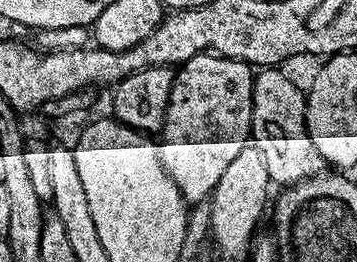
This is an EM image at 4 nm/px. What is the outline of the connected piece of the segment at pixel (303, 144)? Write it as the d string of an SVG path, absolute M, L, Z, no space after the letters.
M262 68L255 73L254 91L252 92L252 124L250 125L253 145L257 146L260 156L264 156L264 164L268 167L271 183L285 188L296 182L303 182L306 178L315 178L323 173L328 164L320 152L316 152L316 144L308 136L306 127L306 95L300 88L296 88L291 80L284 76L280 68Z

